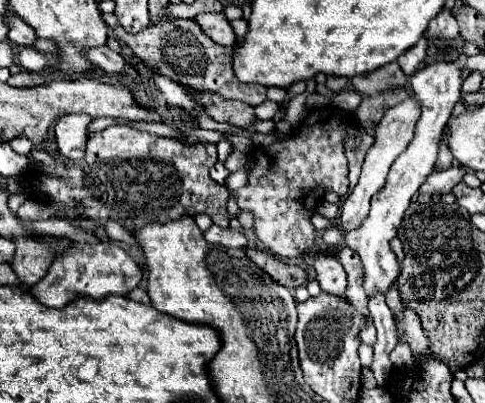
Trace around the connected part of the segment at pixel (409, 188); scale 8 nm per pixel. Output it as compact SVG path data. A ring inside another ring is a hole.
M437 59L429 65L425 65L423 69L415 71L415 75L411 77L411 87L413 87L415 99L423 107L421 119L415 127L415 137L391 165L387 183L371 197L371 211L369 211L367 219L363 221L363 225L359 229L347 233L347 237L345 237L347 247L351 247L363 263L363 271L365 271L363 287L365 287L367 297L373 297L375 293L387 293L387 289L397 281L397 277L401 273L401 265L399 265L395 253L391 251L389 241L397 235L403 215L405 215L405 209L411 203L411 197L417 193L417 189L423 185L427 175L433 171L433 163L437 161L437 147L439 147L441 131L443 131L445 123L449 121L455 103L461 97L461 83L463 83L461 69L463 69L463 65L465 65L463 59L457 59L457 61Z

